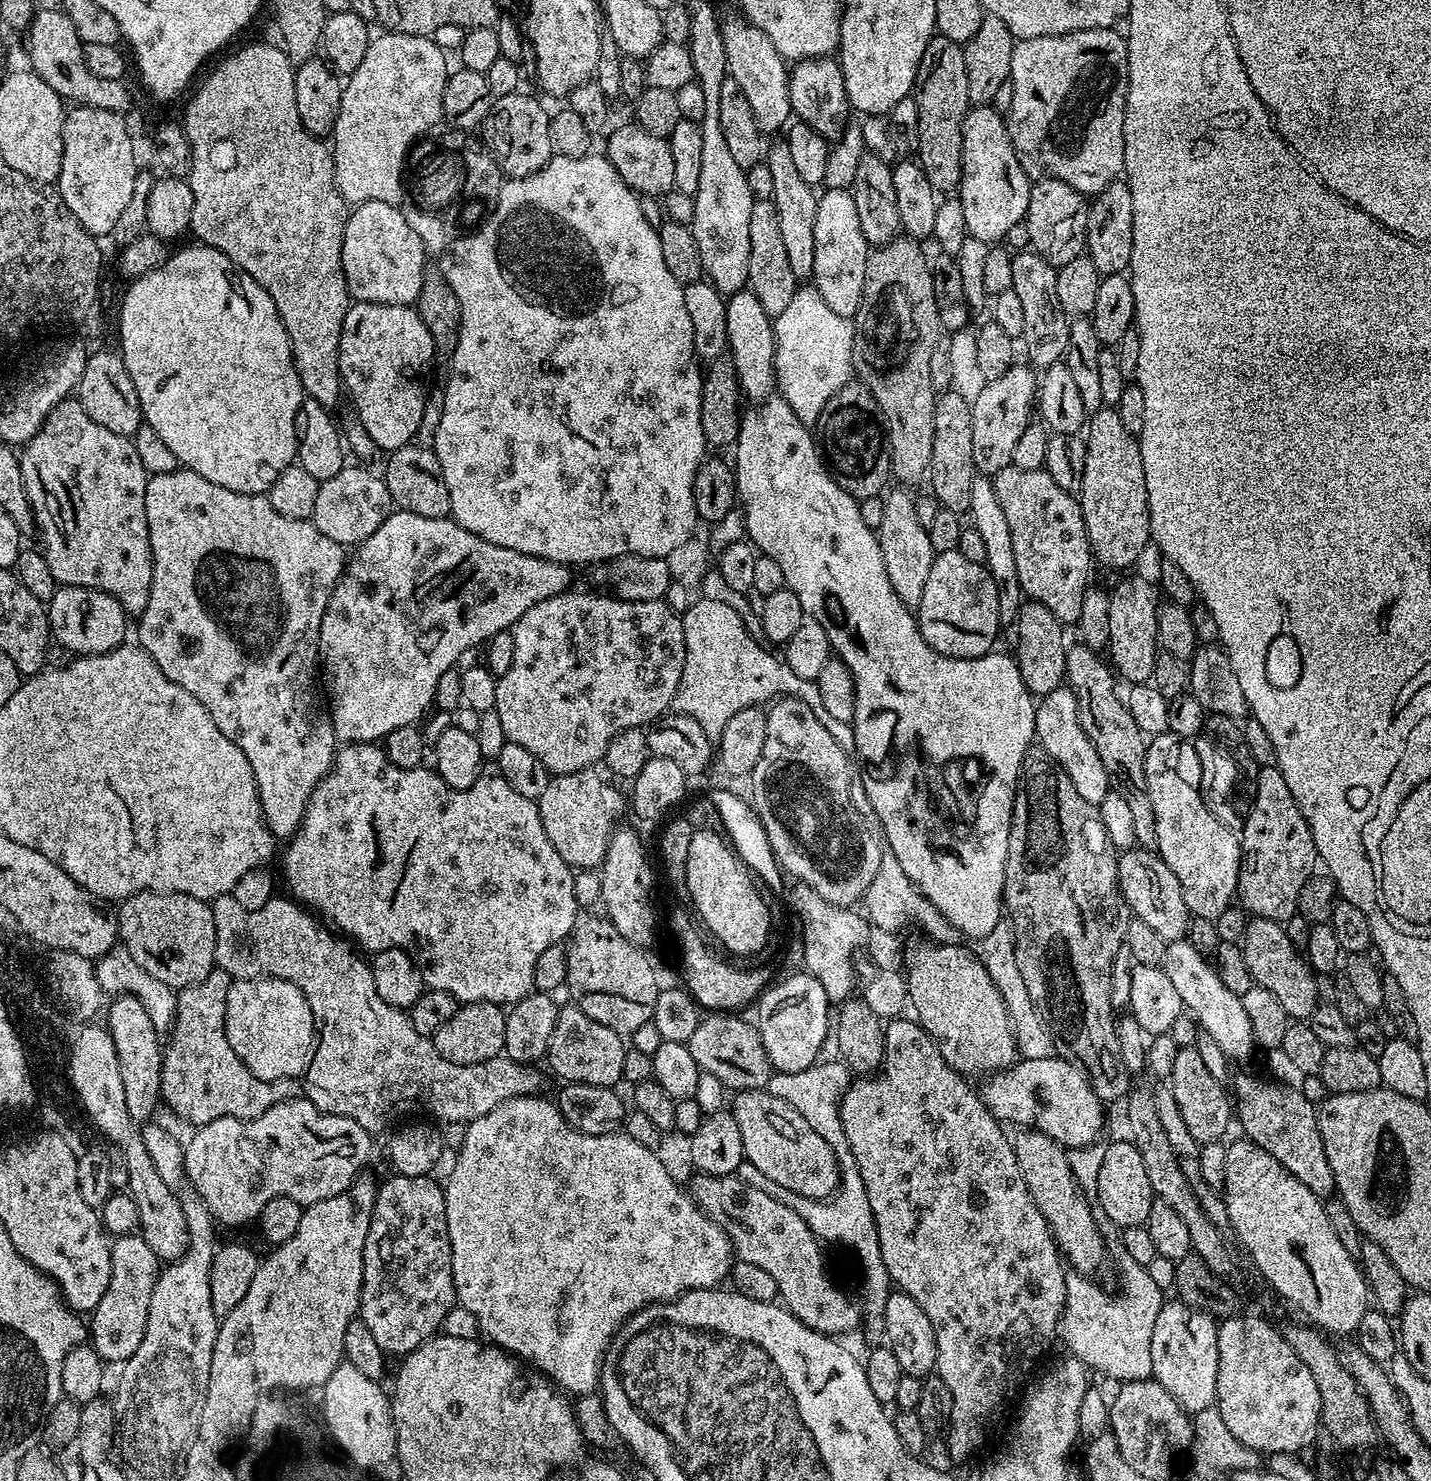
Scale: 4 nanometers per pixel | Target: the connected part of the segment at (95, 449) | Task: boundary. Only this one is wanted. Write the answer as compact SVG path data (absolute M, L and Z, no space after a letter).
M69 398L63 400L44 420L44 425L36 431L31 440L23 445L19 453L20 469L24 479L24 489L36 519L36 532L44 545L42 551L46 558L46 566L50 566L50 574L54 574L57 585L82 586L93 588L99 592L110 594L122 606L125 616L139 618L150 602L150 586L152 585L152 551L148 541L148 523L146 522L146 486L148 485L149 472L142 466L138 458L138 450L134 450L131 439L122 434L114 434L114 430L106 430L106 426L98 426L90 414L80 405L79 399Z

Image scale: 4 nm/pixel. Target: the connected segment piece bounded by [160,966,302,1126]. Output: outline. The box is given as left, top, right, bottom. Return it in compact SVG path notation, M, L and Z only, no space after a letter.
M217 966L200 984L179 989L176 997L176 1021L172 1023L163 1049L160 1095L165 1105L168 1103L192 1126L227 1116L253 1120L266 1114L270 1106L297 1099L302 1092L299 1079L263 1081L256 1078L230 1046L224 1023L227 995L233 981L233 977Z

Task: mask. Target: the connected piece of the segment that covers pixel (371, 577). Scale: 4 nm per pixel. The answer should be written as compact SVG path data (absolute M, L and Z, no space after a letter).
M393 511L392 515L386 518L386 522L382 522L382 526L378 526L378 530L374 534L370 534L370 538L366 538L366 542L359 545L355 552L356 557L353 560L351 557L347 561L344 575L332 590L332 596L328 599L328 605L322 614L322 626L320 627L318 664L322 669L322 684L324 680L325 686L328 687L328 700L332 703L332 708L330 707L332 729L337 741L340 742L380 742L394 730L407 724L416 724L433 707L432 695L438 686L438 678L442 678L442 674L446 674L446 670L454 667L457 663L455 660L467 648L472 648L475 644L480 643L483 645L491 640L494 634L509 631L516 625L518 618L522 618L522 614L526 614L526 610L530 610L530 606L534 606L546 598L554 598L573 587L573 569L569 565L550 562L546 558L522 554L518 550L510 550L506 546L491 544L470 534L470 530L466 530L451 518L435 520L434 518L422 518L418 514L410 514L409 512Z

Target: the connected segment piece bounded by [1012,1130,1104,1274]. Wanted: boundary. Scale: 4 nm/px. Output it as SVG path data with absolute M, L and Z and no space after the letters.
M1020 1130L1017 1133L1017 1136L1014 1136L1012 1149L1018 1158L1018 1170L1022 1170L1022 1178L1042 1218L1046 1218L1048 1229L1052 1231L1052 1236L1056 1240L1057 1249L1069 1265L1072 1263L1076 1267L1073 1269L1077 1273L1096 1274L1092 1272L1098 1271L1104 1264L1104 1240L1100 1237L1099 1226L1096 1225L1097 1213L1089 1197L1081 1192L1070 1170L1065 1149L1041 1132Z

